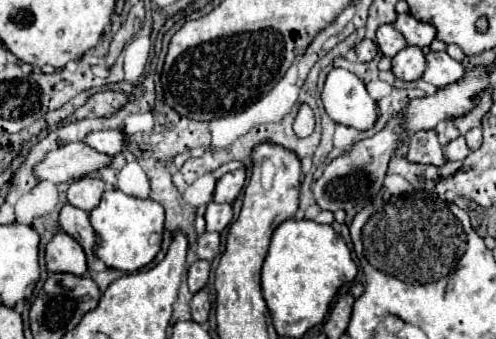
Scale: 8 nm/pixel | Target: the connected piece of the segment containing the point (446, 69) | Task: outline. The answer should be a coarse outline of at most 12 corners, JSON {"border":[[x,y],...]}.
{"border":[[446,51],[426,55],[422,79],[444,87],[464,77],[466,69]]}

